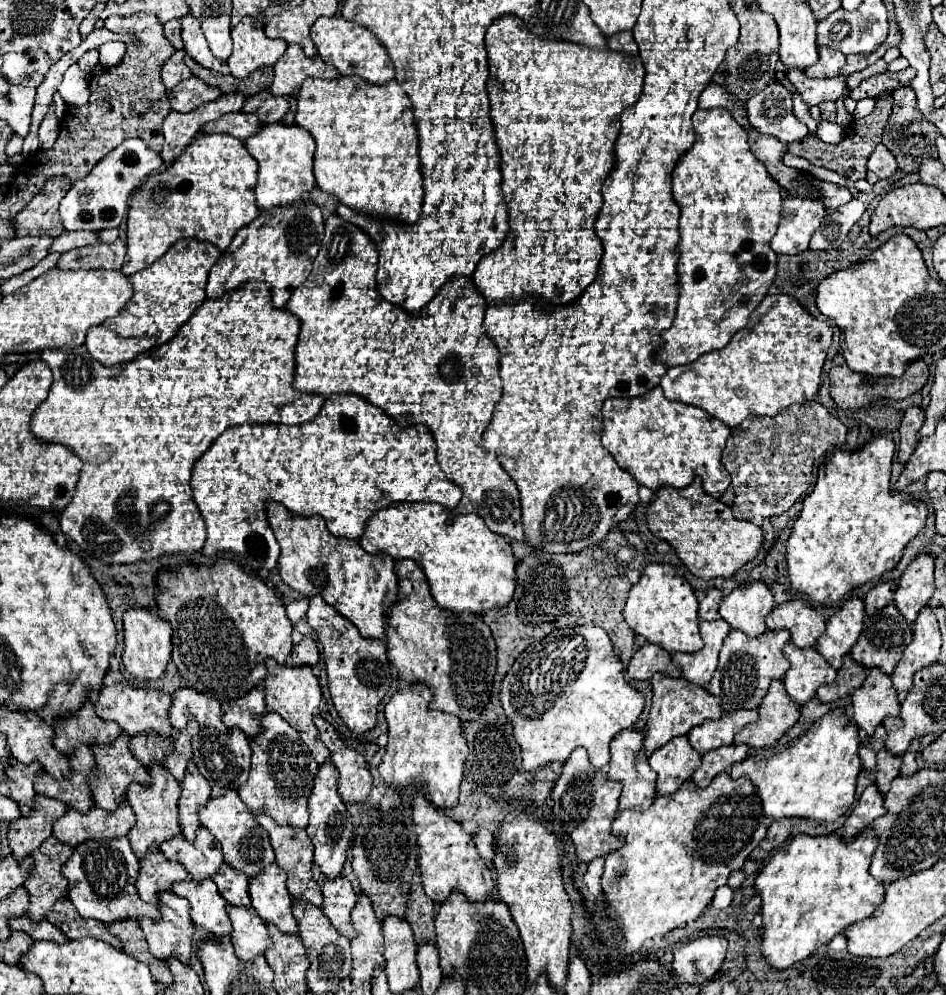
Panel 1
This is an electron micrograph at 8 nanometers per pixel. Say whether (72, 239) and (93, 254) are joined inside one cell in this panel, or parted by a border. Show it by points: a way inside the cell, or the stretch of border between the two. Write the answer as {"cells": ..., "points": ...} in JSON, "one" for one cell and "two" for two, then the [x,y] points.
{"cells":"two","points":[[61,254],[66,253],[66,251],[75,248],[85,247],[88,245],[93,245],[95,242],[99,242]]}

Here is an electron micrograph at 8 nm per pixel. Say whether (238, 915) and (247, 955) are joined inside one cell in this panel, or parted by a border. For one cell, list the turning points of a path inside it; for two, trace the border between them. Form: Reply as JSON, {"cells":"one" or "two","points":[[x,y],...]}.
{"cells":"one","points":[[253,935]]}

